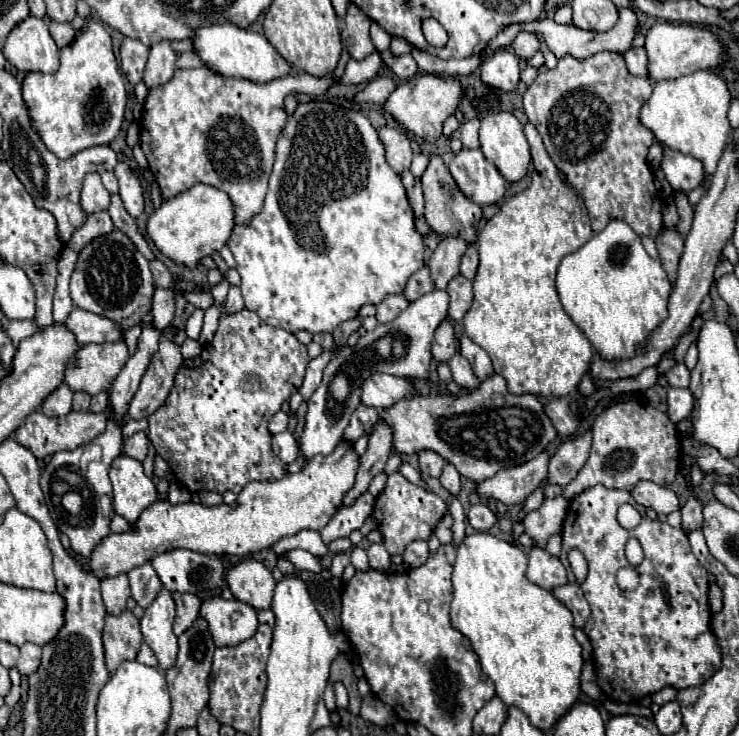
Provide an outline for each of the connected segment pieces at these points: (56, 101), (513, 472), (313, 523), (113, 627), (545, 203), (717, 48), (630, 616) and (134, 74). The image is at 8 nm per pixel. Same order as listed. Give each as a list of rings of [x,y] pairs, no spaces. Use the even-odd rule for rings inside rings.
[[[97,20],[87,22],[73,44],[61,48],[61,66],[55,74],[31,72],[25,76],[23,100],[31,110],[33,128],[55,156],[69,158],[85,148],[109,144],[121,130],[127,92],[107,28]]]
[[[541,452],[533,460],[513,466],[513,468],[503,468],[491,478],[485,478],[475,484],[475,492],[479,498],[487,500],[499,500],[507,506],[521,504],[537,486],[539,482],[547,476],[547,464],[549,464],[549,454]]]
[[[341,440],[339,446],[333,450],[329,456],[315,456],[303,470],[297,474],[287,474],[281,480],[273,482],[249,482],[239,494],[235,504],[219,504],[219,506],[205,506],[205,504],[195,504],[195,502],[185,502],[185,504],[171,504],[167,500],[157,500],[157,504],[151,504],[141,512],[139,520],[133,522],[133,530],[119,532],[119,534],[109,534],[105,540],[93,548],[89,560],[89,570],[99,578],[107,576],[117,576],[121,572],[129,572],[131,568],[137,568],[145,564],[145,560],[153,560],[153,556],[159,556],[161,552],[169,552],[175,548],[187,548],[193,552],[201,554],[233,554],[233,556],[247,556],[261,552],[269,548],[273,542],[293,536],[301,530],[321,530],[331,516],[337,512],[337,508],[343,502],[345,492],[353,488],[355,484],[355,474],[357,474],[357,464],[359,456],[353,448],[355,444],[351,440]]]
[[[123,610],[119,616],[107,614],[103,628],[103,646],[107,670],[113,674],[125,660],[133,660],[143,642],[139,620],[131,610]]]
[[[533,124],[525,126],[525,136],[529,140],[531,158],[535,164],[533,180],[527,190],[501,202],[497,214],[487,220],[481,234],[477,236],[481,262],[473,280],[475,300],[471,310],[463,318],[463,330],[489,354],[495,372],[507,380],[509,392],[543,394],[547,398],[569,398],[569,394],[577,390],[577,384],[583,374],[589,370],[593,346],[583,334],[583,330],[563,310],[555,290],[555,272],[559,262],[567,254],[581,248],[593,236],[593,230],[589,226],[583,196],[577,194],[571,186],[567,188],[565,176],[549,158],[543,140]]]
[[[657,22],[655,26],[651,26],[645,34],[645,48],[649,58],[647,70],[653,82],[659,82],[665,78],[679,78],[695,70],[717,66],[723,56],[723,46],[719,44],[717,36],[711,34],[711,30],[703,26],[673,24],[673,22]]]
[[[601,484],[587,488],[579,496],[575,496],[569,504],[569,512],[565,516],[565,524],[561,530],[563,538],[563,550],[561,550],[561,562],[567,568],[569,582],[575,582],[575,576],[571,572],[567,554],[571,550],[579,550],[589,566],[589,574],[585,582],[581,584],[581,590],[585,592],[585,598],[589,600],[591,606],[591,618],[587,620],[583,632],[589,636],[591,646],[593,646],[593,660],[595,660],[595,670],[597,670],[597,684],[599,688],[617,702],[639,702],[645,696],[651,696],[659,692],[665,686],[671,686],[675,690],[683,690],[689,686],[699,686],[705,682],[713,672],[721,666],[721,654],[717,640],[711,632],[711,608],[707,600],[707,570],[697,562],[697,558],[691,552],[689,540],[683,528],[673,528],[667,522],[651,520],[645,514],[645,508],[639,506],[629,490],[617,490],[617,488],[605,488]],[[621,504],[631,504],[639,514],[641,514],[641,524],[633,530],[625,530],[617,522],[617,508]],[[629,536],[637,538],[643,546],[645,558],[637,566],[639,572],[639,586],[633,592],[621,590],[615,582],[617,570],[629,566],[625,560],[625,542]],[[661,586],[667,588],[671,594],[669,602],[661,594]]]
[[[125,38],[121,44],[121,70],[129,82],[139,82],[145,70],[149,48],[133,38]]]

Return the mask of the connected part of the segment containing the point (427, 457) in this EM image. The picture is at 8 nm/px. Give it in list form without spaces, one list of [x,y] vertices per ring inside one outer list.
[[[431,450],[419,452],[419,470],[421,470],[421,474],[439,476],[441,470],[443,470],[443,464],[445,464],[445,460],[437,452],[431,452]]]

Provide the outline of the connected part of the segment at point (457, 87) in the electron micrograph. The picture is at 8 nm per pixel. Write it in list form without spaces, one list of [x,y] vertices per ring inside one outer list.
[[[417,74],[413,76],[409,82],[397,86],[391,96],[387,98],[385,110],[405,126],[405,130],[413,132],[415,136],[427,140],[427,142],[435,142],[441,136],[441,128],[443,122],[457,112],[459,104],[461,104],[461,96],[463,96],[463,84],[449,76],[449,78],[441,78],[435,74]]]

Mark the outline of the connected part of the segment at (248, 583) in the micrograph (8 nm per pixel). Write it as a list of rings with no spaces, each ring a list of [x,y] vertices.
[[[245,560],[227,572],[227,584],[233,596],[255,610],[271,608],[275,578],[257,560]]]

